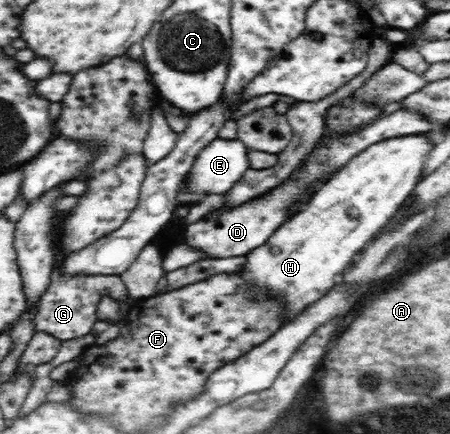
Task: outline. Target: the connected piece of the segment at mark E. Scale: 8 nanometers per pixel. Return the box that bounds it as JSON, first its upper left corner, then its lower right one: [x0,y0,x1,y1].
[186,139,250,194]

